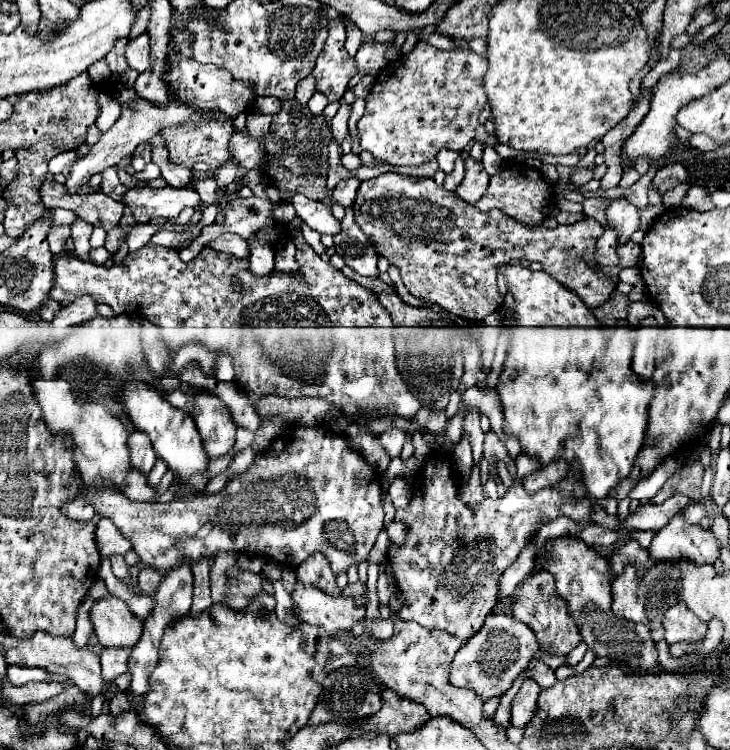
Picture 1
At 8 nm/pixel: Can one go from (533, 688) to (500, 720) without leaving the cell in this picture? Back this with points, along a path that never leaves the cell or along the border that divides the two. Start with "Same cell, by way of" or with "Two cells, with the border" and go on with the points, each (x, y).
Two cells, with the border (511, 725), (512, 702), (514, 701), (514, 696), (518, 694), (518, 690), (522, 688), (522, 684), (525, 682), (526, 679)

